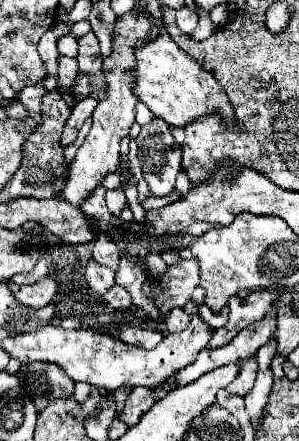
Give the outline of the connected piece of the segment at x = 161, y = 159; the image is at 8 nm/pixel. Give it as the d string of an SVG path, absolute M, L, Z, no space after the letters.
M161 119L141 127L137 137L143 179L153 195L169 195L181 171L181 145L175 143L169 125Z

